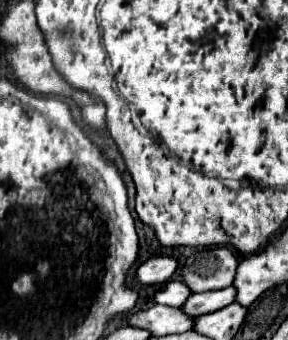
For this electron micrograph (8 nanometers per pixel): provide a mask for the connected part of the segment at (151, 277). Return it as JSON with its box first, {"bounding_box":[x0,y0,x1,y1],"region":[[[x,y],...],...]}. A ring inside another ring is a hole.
{"bounding_box":[135,256,177,284],"region":[[[153,256],[137,268],[135,280],[139,284],[161,284],[161,282],[169,282],[171,276],[175,274],[175,270],[177,270],[177,260],[175,258]]]}

